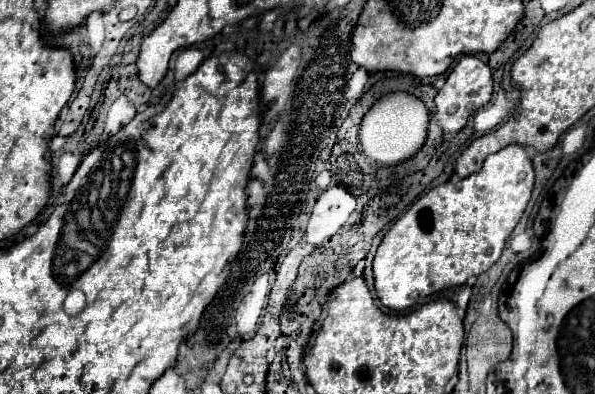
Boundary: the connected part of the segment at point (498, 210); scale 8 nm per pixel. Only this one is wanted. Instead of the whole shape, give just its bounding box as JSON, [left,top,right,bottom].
[374,145,534,311]

